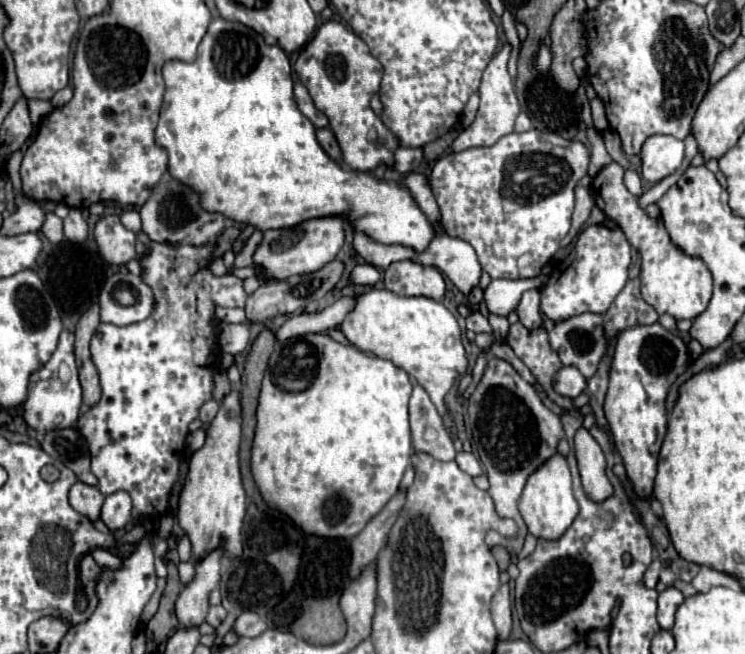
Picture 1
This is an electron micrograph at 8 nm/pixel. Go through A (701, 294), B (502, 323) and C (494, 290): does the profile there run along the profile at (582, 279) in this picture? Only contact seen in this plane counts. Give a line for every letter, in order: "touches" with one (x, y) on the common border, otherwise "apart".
A: touches (626, 237)
B: apart
C: touches (548, 277)

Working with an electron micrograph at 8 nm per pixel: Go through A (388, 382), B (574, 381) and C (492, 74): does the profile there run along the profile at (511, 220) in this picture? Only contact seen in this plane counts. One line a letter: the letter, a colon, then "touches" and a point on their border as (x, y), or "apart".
A: apart
B: apart
C: touches (482, 146)

